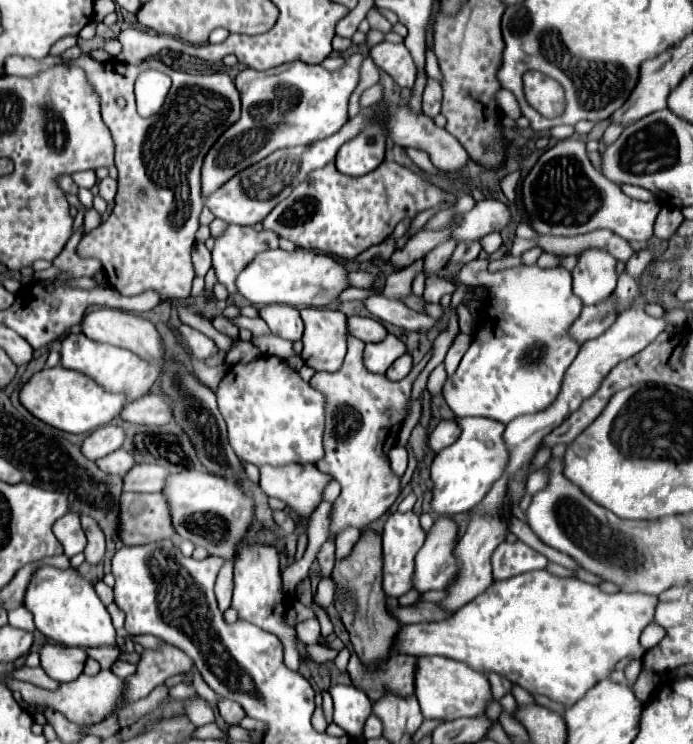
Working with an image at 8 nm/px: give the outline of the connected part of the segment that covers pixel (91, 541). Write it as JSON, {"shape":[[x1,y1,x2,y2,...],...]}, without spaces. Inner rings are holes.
{"shape":[[83,514,81,524,83,524,85,536,87,536,87,548,85,548,83,554,85,554,89,564,97,564,105,554,105,536,103,536,99,524,91,516]]}

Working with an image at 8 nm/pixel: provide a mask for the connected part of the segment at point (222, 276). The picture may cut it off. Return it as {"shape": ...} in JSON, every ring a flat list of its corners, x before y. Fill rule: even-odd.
{"shape":[[229,224,225,232,215,240,213,270,217,280,235,294,235,278,257,252,279,248,279,236,275,232,257,232,253,226]]}

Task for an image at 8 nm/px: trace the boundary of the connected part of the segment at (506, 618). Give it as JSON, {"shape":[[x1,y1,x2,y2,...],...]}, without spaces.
{"shape":[[533,570,507,580,495,580,473,602,459,608,445,620,403,626,397,636,395,650,419,658,439,654,465,662,483,674,497,672,527,692,537,692,557,704,563,704,567,710,581,700,589,688,603,678,609,678,621,658,631,656,631,638,637,638,653,620,655,606,657,596,633,592,607,594,599,586,587,584,579,578,561,578,547,570]]}

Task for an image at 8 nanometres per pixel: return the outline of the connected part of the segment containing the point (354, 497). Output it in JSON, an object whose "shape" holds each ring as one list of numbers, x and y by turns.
{"shape":[[347,332,347,356,341,370,333,374,317,372,311,378,311,384,327,396,327,422,323,438,325,456,317,462,317,468,321,472,327,472,341,484,341,494,333,502,331,510,331,540,335,540,337,534,349,526,363,530,365,526,381,518,397,500,401,492,399,476,393,476,387,454,397,444,411,386,432,356,430,350,417,366,413,366,411,374,405,380,393,382,383,374,365,370,363,348,365,342]]}

